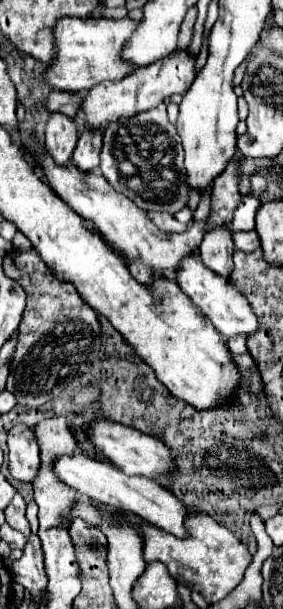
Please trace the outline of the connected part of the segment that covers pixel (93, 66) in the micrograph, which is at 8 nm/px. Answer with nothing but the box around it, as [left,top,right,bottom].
[43,17,139,93]

